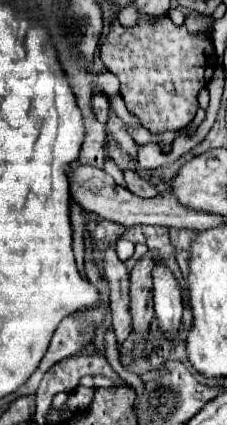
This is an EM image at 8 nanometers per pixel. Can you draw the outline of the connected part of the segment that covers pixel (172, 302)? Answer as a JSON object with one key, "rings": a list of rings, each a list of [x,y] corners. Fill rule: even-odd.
{"rings":[[[164,263],[154,267],[154,311],[162,331],[166,335],[176,335],[182,319],[182,289]]]}

